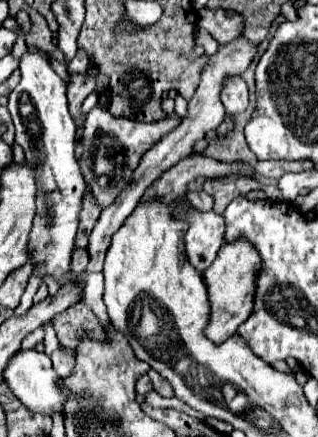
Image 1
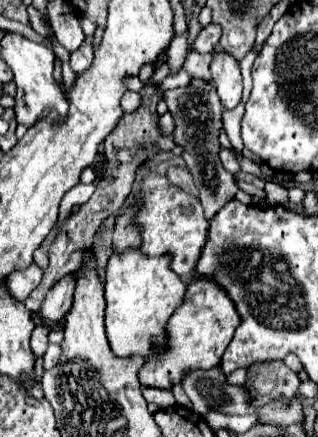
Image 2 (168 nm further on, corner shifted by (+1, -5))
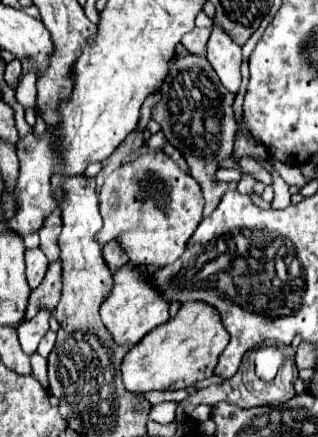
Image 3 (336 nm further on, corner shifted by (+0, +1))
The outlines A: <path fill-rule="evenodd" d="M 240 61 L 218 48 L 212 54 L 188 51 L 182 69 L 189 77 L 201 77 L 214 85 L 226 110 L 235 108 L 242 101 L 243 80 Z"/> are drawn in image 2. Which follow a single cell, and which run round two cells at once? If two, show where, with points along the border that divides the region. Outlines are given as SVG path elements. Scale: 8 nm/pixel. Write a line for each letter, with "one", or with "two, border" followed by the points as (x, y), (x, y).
A: two, border (212, 54), (208, 66), (212, 84)

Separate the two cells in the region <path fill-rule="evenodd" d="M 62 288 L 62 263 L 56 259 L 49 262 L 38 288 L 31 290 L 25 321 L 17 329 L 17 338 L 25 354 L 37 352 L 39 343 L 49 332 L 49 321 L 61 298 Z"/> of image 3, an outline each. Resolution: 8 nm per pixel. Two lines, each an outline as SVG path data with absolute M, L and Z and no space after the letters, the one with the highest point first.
M56 259L49 266L38 288L31 290L25 321L30 320L43 308L53 311L62 294L62 263Z
M49 309L38 310L30 320L22 321L18 326L17 338L25 354L30 355L37 352L38 345L49 332L49 321L53 317L53 311Z

